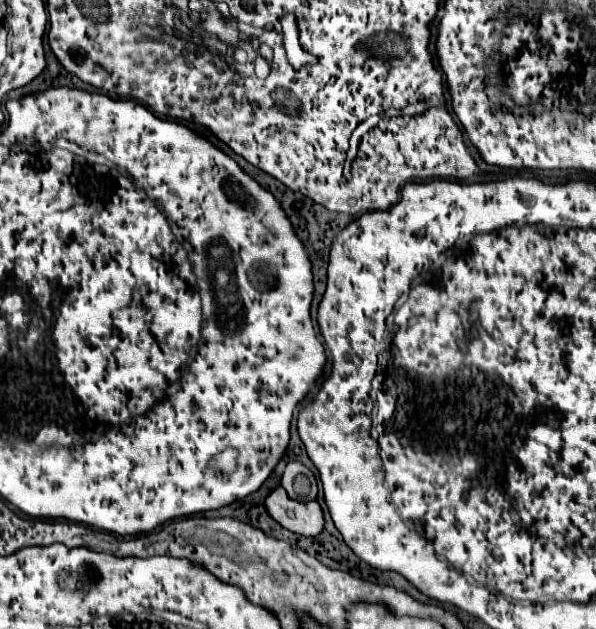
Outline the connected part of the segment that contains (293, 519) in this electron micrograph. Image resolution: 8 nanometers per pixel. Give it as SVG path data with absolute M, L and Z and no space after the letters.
M279 486L265 500L267 512L289 532L297 532L309 538L317 538L325 528L325 518L321 506L313 502L295 502Z

